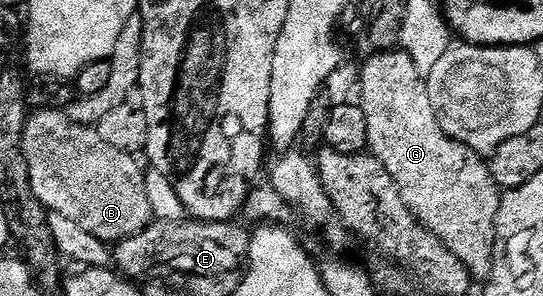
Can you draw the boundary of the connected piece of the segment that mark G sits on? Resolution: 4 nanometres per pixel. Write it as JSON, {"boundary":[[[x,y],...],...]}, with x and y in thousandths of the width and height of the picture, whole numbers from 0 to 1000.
{"boundary":[[[742,172],[687,179],[663,233],[663,365],[670,372],[678,503],[718,578],[718,605],[733,632],[748,699],[766,743],[792,777],[860,902],[871,939],[891,943],[906,919],[906,861],[913,824],[913,730],[924,645],[910,618],[899,544],[866,497],[843,483],[814,443],[792,361],[783,264]]]}

